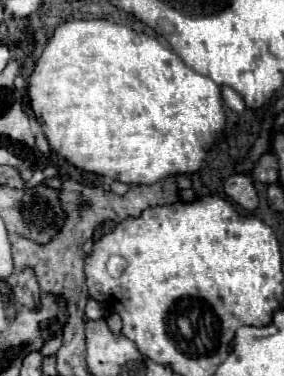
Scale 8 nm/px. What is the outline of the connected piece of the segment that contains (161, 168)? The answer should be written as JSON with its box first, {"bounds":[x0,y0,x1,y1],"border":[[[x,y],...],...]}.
{"bounds":[29,20,225,184],"border":[[[69,20],[55,28],[53,36],[49,38],[43,54],[35,62],[35,68],[29,76],[29,102],[31,102],[31,110],[35,112],[35,118],[39,120],[41,128],[49,140],[49,146],[57,154],[61,154],[67,162],[71,162],[79,170],[93,172],[99,176],[109,176],[109,178],[125,182],[125,184],[153,184],[153,182],[157,182],[165,176],[171,176],[171,174],[197,172],[203,164],[205,152],[213,146],[219,132],[225,128],[225,116],[223,116],[223,108],[221,108],[221,88],[209,76],[201,76],[195,70],[191,70],[189,66],[185,66],[185,62],[181,62],[181,58],[173,50],[165,48],[155,38],[151,38],[147,34],[139,34],[139,32],[131,30],[129,26],[113,24],[107,20]]]}

